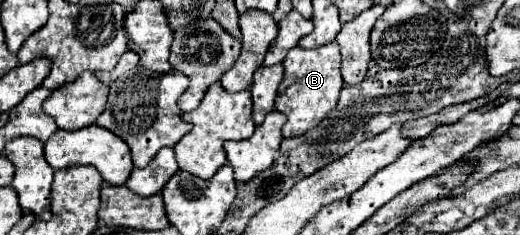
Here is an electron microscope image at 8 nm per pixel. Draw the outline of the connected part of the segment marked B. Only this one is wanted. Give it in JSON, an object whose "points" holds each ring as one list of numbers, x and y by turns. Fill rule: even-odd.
{"points":[[329,42,315,50,301,50,299,46,295,46,293,50,289,50,287,58,283,60,283,66,285,78,275,98,275,110,287,116,287,122,283,126,283,138,297,138,301,134,307,134,337,106,339,92,343,88,343,78,339,70,341,66,339,44]]}

